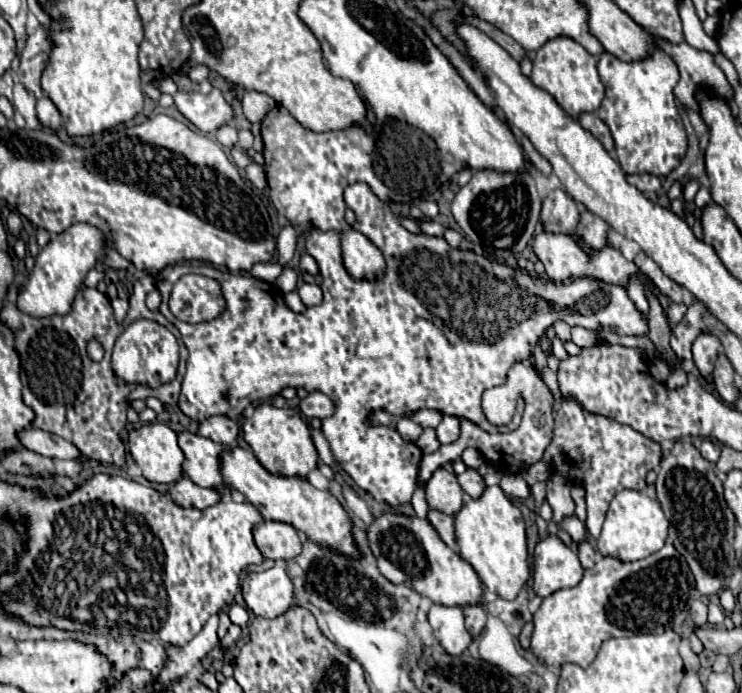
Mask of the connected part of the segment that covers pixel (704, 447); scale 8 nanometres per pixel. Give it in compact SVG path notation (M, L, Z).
M702 441L702 445L700 445L702 457L708 459L710 463L716 463L716 461L718 461L720 451L722 451L722 445L720 445L718 441Z

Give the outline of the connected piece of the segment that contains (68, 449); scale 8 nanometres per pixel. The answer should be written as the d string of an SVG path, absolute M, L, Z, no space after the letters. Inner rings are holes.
M26 427L18 433L20 445L26 449L32 449L34 453L40 453L44 457L58 457L58 459L78 459L80 451L62 437L56 437L54 433Z

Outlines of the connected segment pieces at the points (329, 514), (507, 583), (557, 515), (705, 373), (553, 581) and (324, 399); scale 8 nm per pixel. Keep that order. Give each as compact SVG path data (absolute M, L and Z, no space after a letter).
M230 447L222 451L220 473L224 483L228 483L230 489L240 491L246 497L246 501L252 503L266 521L290 523L294 529L304 531L310 541L316 541L326 547L334 547L338 553L344 553L348 557L358 557L348 515L344 513L344 507L338 503L338 499L332 497L328 491L320 491L312 487L302 477L272 475L268 469L260 465L260 461L254 457L250 449L242 449L242 447Z
M500 485L486 487L478 499L466 497L462 509L454 515L454 525L460 555L474 567L484 585L502 599L516 599L531 575L526 527L520 509L512 505Z
M550 477L546 481L546 487L548 487L548 503L552 505L552 521L554 523L560 523L564 517L570 517L574 515L574 501L570 497L570 483L568 479L564 477Z
M700 335L694 345L692 345L692 355L694 355L694 365L704 381L712 379L712 369L714 361L720 349L720 339L716 335Z
M546 535L538 541L532 565L532 589L538 597L548 597L558 589L578 585L582 573L578 555L556 535Z
M310 393L308 397L302 399L300 403L300 411L312 419L312 417L318 417L318 419L324 419L324 417L330 417L334 415L334 403L330 401L328 395L324 393Z

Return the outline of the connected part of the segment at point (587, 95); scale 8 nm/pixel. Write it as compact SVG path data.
M556 37L544 43L534 55L532 83L548 91L558 105L572 117L578 117L584 111L596 111L604 99L604 85L596 71L596 57L590 55L580 43L570 37Z

